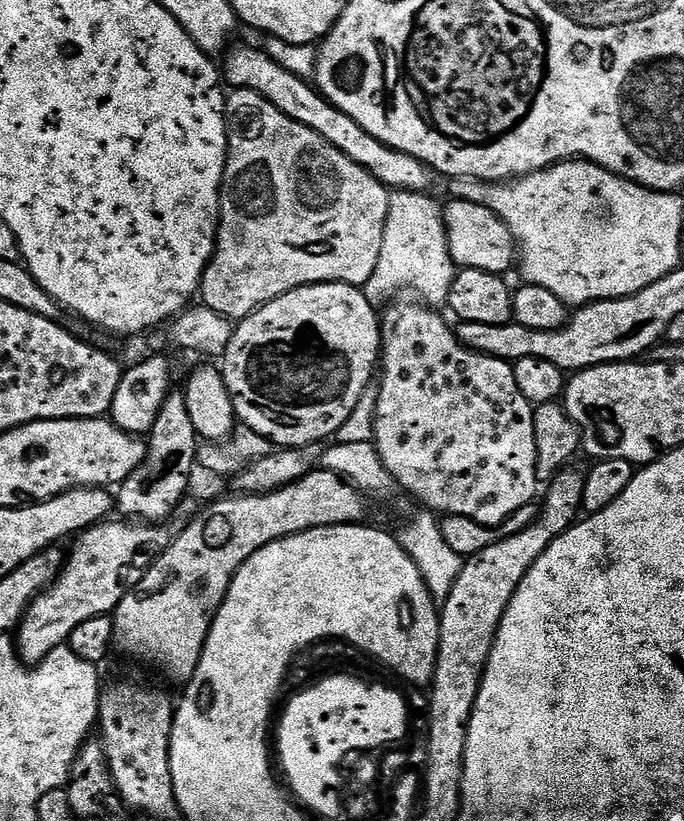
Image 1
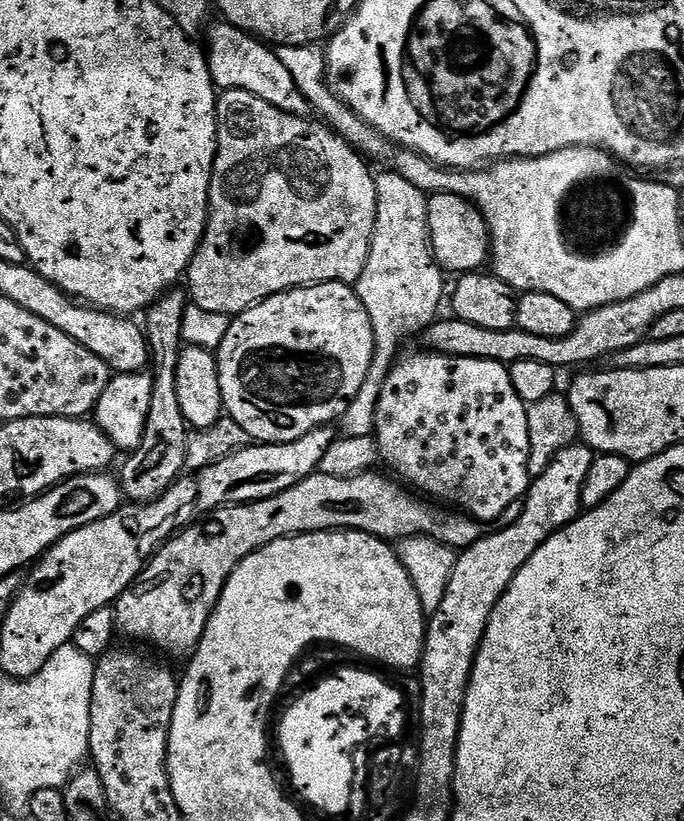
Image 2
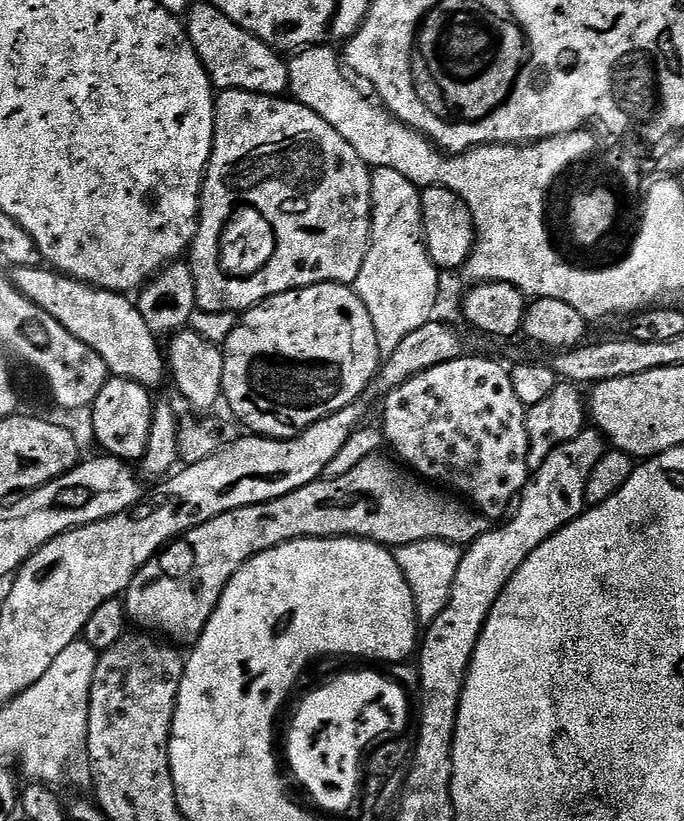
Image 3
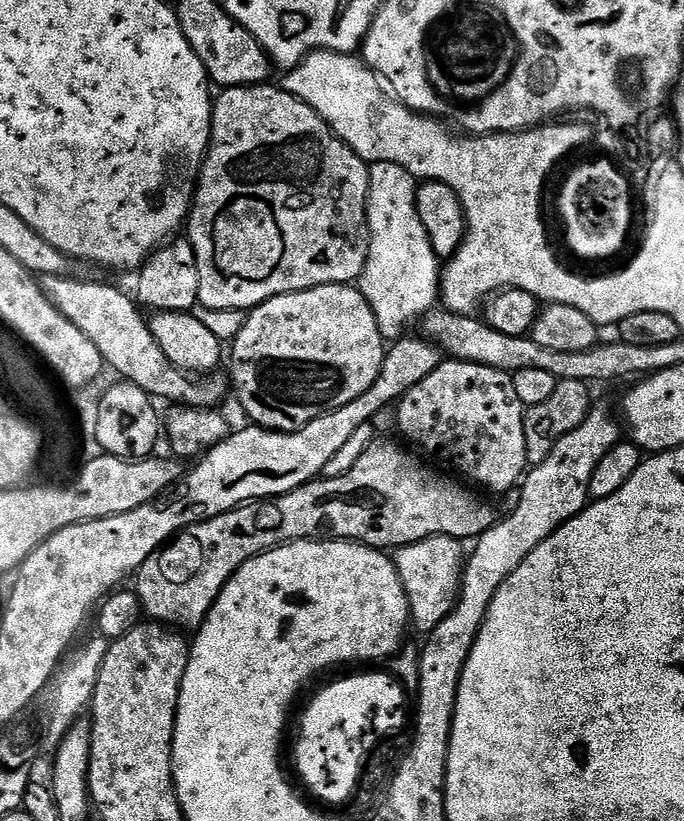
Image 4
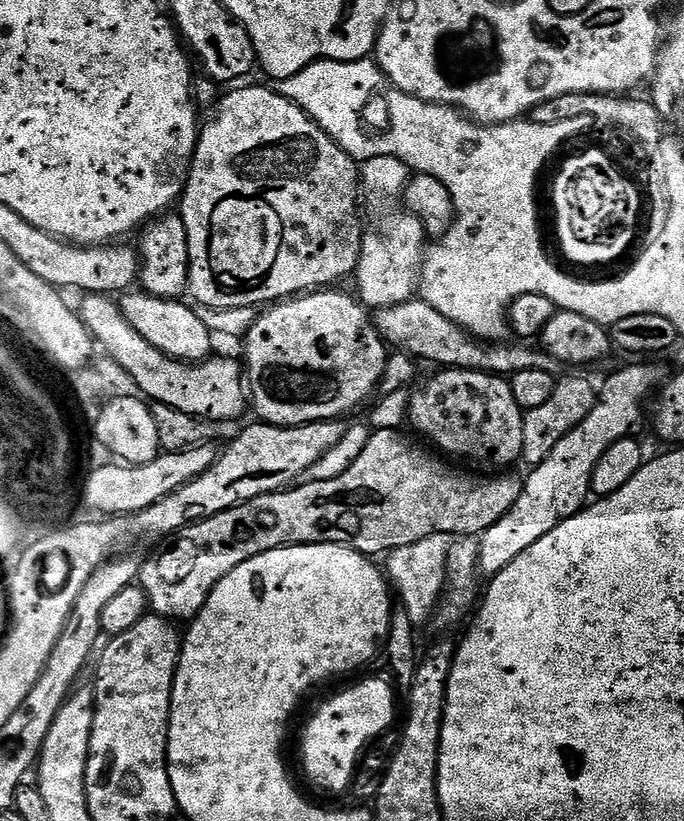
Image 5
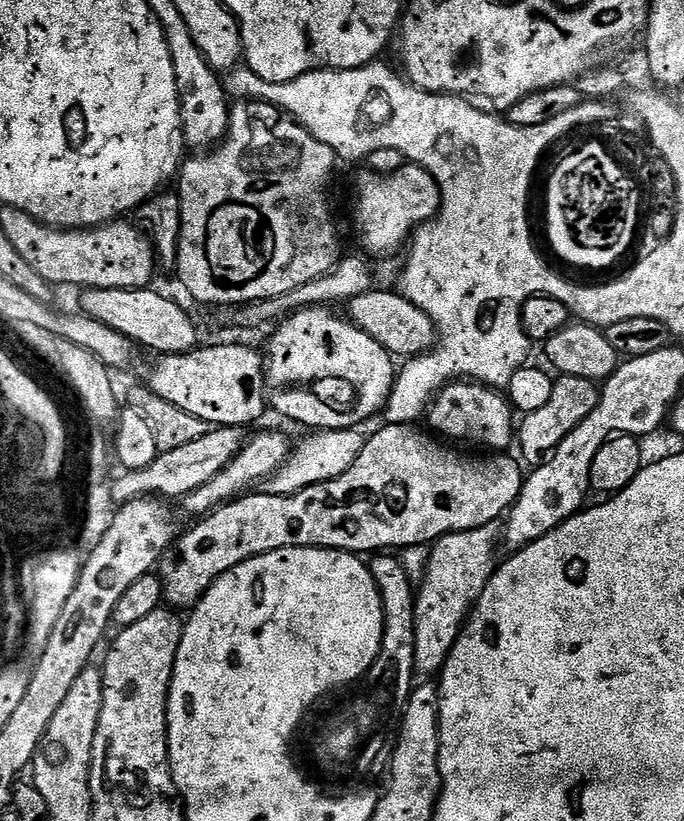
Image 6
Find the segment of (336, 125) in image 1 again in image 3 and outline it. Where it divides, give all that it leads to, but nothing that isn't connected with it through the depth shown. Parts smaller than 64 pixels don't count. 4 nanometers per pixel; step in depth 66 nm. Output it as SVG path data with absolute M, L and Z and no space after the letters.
M211 2L193 3L186 13L188 40L194 46L216 90L246 90L263 96L283 97L288 92L288 60L277 49L238 26Z

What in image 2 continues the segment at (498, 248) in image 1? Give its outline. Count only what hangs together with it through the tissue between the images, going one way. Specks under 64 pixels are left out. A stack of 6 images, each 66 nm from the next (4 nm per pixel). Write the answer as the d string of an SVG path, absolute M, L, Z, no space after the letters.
M434 192L428 196L428 225L432 250L445 273L463 274L481 271L489 263L492 234L483 214L472 201L453 192Z

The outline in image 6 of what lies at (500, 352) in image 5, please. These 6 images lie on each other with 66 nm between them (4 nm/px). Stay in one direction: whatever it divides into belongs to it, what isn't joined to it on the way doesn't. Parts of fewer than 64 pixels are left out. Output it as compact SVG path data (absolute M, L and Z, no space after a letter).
M373 290L368 293L359 294L346 304L347 319L357 324L374 342L378 342L387 352L391 352L393 357L411 358L422 356L426 352L432 351L438 343L436 327L431 318L425 314L414 302L410 302L401 296L399 291L379 292Z

